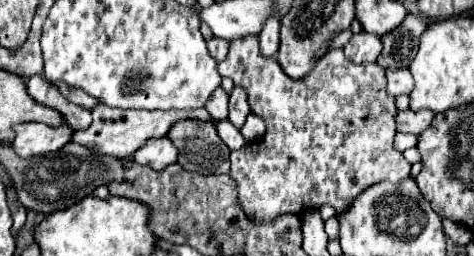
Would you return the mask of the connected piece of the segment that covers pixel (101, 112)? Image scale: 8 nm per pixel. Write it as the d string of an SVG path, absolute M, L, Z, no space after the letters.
M98 103L92 109L94 121L86 131L74 131L72 141L86 145L88 149L102 153L102 155L114 155L114 157L130 157L134 151L138 151L148 139L164 137L174 125L174 121L186 119L186 117L198 117L202 121L210 119L206 111L194 109L194 113L174 113L174 111L134 111L134 109L112 109L106 103Z

